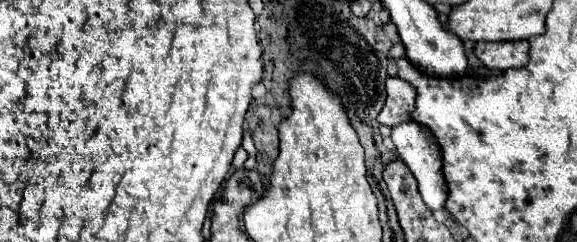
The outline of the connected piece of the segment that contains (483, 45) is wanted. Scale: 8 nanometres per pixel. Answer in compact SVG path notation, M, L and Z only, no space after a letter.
M476 42L474 54L488 66L490 70L508 70L508 68L524 68L528 64L530 44L520 42Z

